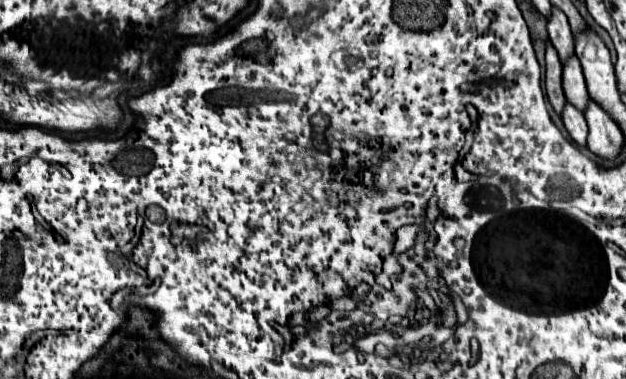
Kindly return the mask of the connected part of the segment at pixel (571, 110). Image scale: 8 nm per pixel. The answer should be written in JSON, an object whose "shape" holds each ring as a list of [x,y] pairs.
{"shape":[[[566,102],[564,110],[562,110],[562,120],[564,120],[564,126],[566,126],[570,138],[578,146],[584,146],[586,144],[586,120],[584,120],[584,114],[576,106]]]}

